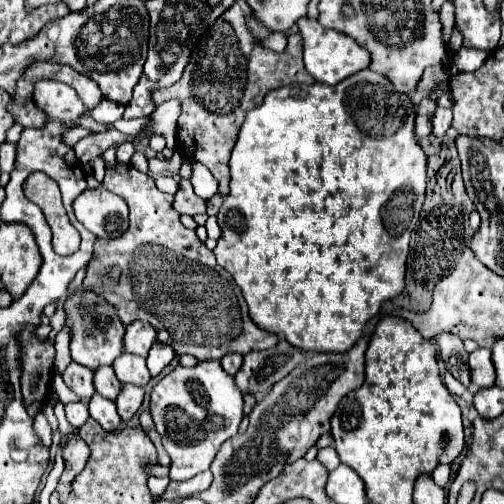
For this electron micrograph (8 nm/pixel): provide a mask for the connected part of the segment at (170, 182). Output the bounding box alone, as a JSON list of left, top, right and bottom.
[155,177,179,195]

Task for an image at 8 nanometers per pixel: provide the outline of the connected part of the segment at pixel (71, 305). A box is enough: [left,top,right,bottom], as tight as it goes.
[65,289,125,371]

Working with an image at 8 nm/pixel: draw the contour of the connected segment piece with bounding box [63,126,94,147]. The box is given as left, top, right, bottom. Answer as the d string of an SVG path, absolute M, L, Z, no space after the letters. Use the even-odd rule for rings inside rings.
M78 126L74 127L73 129L70 129L69 131L66 131L63 134L63 140L65 141L65 143L67 143L67 145L73 147L77 143L77 141L79 141L83 137L93 134L94 132L84 127Z

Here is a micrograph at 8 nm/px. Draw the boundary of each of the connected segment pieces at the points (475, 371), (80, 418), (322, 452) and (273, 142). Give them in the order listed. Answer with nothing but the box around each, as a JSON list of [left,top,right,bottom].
[[469,349,495,387],[65,401,89,427],[317,447,341,471],[213,69,425,353]]

